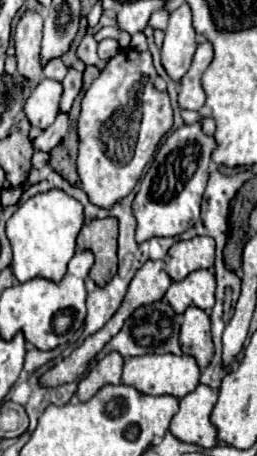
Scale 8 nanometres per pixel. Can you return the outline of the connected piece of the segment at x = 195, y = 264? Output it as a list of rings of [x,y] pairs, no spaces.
[[[195,236],[191,240],[175,242],[167,252],[165,264],[171,280],[181,282],[195,270],[201,270],[201,268],[213,270],[213,260],[215,260],[213,238]]]

